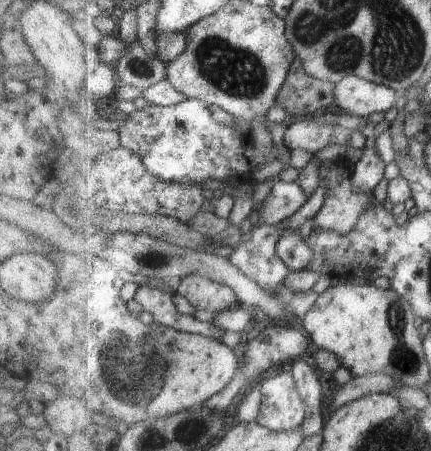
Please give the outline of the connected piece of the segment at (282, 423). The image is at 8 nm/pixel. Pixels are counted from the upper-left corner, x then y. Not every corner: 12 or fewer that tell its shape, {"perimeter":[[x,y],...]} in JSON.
{"perimeter":[[281,372],[260,384],[257,422],[280,433],[302,426],[307,405]]}

